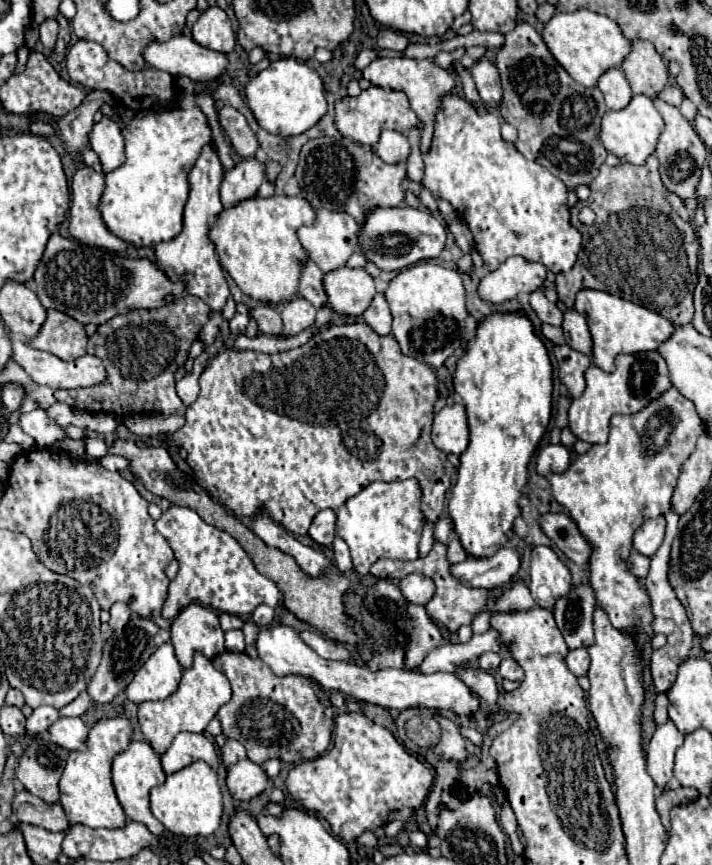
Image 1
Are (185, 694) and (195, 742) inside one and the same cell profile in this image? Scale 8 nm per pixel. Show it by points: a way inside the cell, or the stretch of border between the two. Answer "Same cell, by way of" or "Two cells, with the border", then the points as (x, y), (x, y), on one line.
Two cells, with the border (159, 755), (162, 755), (170, 747), (178, 733), (184, 731), (206, 733)

